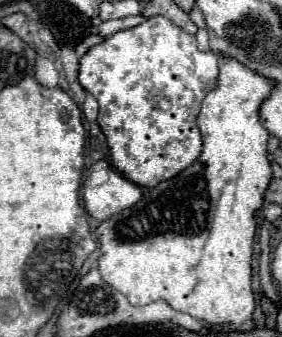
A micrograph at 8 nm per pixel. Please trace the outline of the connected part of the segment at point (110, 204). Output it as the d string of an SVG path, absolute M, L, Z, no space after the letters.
M99 164L99 166L105 166L109 178L101 186L85 186L83 200L85 200L87 212L93 218L107 220L113 214L119 214L121 210L135 206L143 194L137 184L127 180L123 174L119 174L111 166L107 164Z

